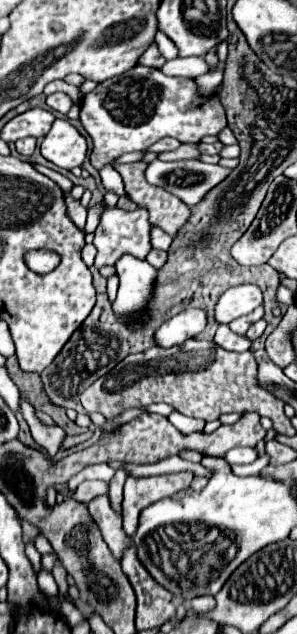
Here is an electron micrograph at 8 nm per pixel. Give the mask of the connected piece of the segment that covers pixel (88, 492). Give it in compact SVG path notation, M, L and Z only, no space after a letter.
M84 481L80 483L76 489L74 489L74 499L76 501L84 501L88 503L92 497L100 495L100 493L108 493L108 485L106 483L100 483L100 481Z

